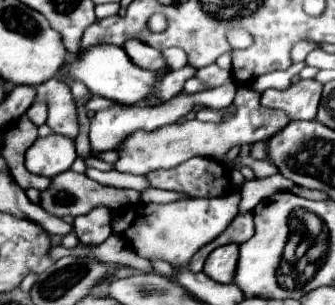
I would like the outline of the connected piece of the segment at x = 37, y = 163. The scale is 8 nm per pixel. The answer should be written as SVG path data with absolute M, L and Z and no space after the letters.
M60 133L38 137L26 151L26 167L36 175L54 177L72 167L76 159L74 139Z

